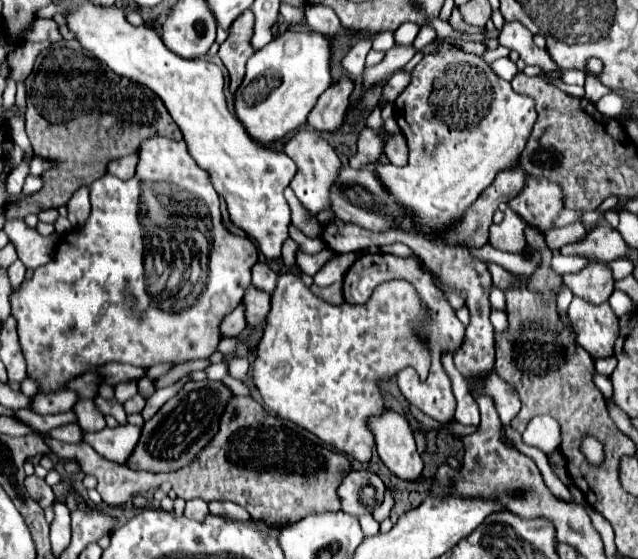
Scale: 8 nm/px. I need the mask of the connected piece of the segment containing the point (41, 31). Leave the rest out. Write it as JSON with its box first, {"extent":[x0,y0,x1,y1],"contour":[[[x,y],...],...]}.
{"extent":[26,19,62,43],"contour":[[[36,19],[34,21],[34,29],[30,33],[26,33],[28,41],[50,41],[50,43],[58,43],[62,41],[58,23],[54,19]]]}

